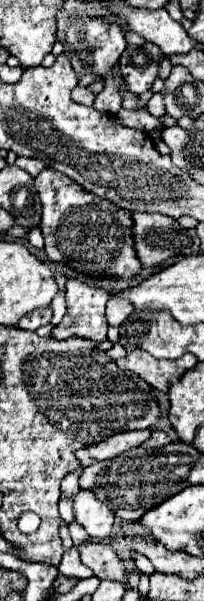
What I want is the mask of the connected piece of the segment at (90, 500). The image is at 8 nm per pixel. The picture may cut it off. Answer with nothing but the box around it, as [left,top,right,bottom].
[74,491,114,541]

